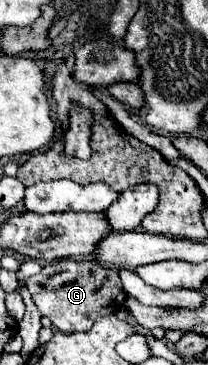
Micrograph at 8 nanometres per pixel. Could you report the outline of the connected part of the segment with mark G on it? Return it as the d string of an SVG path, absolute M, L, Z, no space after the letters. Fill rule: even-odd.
M67 258L48 263L25 284L41 316L47 316L57 332L87 332L99 316L119 312L127 298L119 286L119 272L99 268L91 260Z

